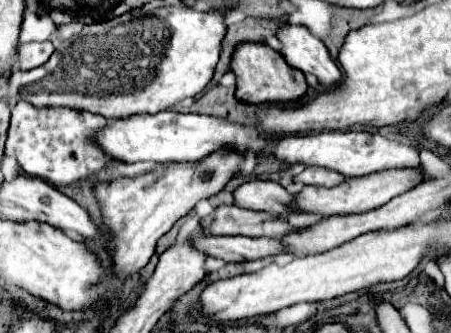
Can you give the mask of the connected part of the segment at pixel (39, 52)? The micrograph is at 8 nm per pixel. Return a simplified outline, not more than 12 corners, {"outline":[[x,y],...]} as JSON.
{"outline":[[50,41],[22,43],[20,69],[28,71],[48,61]]}

